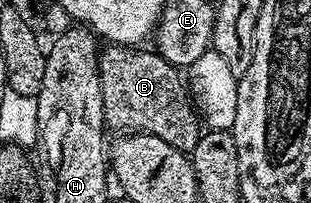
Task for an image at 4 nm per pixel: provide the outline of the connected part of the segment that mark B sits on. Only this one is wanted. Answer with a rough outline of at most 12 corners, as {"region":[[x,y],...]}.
{"region":[[157,51],[98,53],[112,129],[193,153],[204,128]]}

